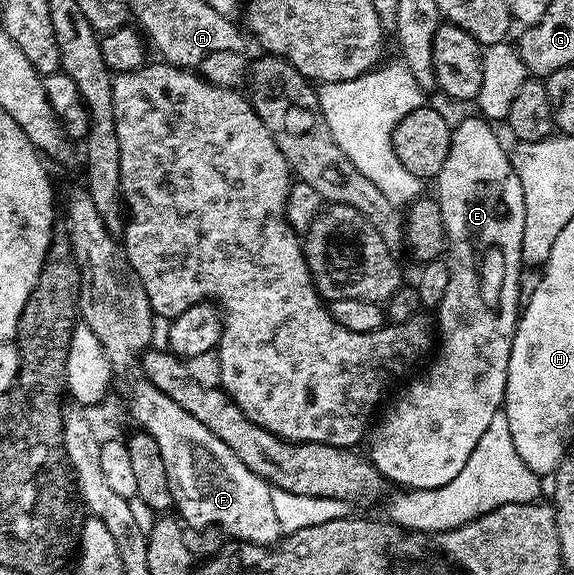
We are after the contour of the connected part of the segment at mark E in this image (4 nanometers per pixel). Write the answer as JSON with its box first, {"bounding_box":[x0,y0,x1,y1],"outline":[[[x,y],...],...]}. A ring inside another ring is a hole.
{"bounding_box":[367,117,525,491],"outline":[[[484,117],[477,119],[465,119],[461,124],[453,127],[453,136],[451,137],[451,149],[447,153],[447,161],[443,161],[443,169],[439,169],[435,186],[435,198],[437,204],[441,206],[441,216],[445,226],[445,238],[447,240],[448,254],[453,254],[453,259],[448,260],[449,280],[447,281],[447,293],[443,295],[443,301],[439,310],[436,312],[435,319],[439,324],[439,351],[441,347],[441,356],[429,367],[429,372],[422,379],[417,379],[414,383],[409,383],[405,387],[405,392],[393,403],[393,408],[381,419],[381,424],[374,426],[368,432],[367,444],[369,451],[367,458],[373,463],[375,469],[381,473],[390,484],[397,485],[403,483],[407,489],[416,489],[418,491],[430,491],[436,487],[447,485],[447,481],[455,481],[459,473],[463,473],[463,465],[467,465],[467,457],[479,445],[479,437],[487,433],[491,421],[502,410],[505,401],[505,386],[507,385],[507,365],[511,357],[511,345],[513,344],[513,334],[517,331],[519,320],[519,308],[522,306],[519,301],[519,283],[523,280],[521,266],[523,260],[521,250],[523,249],[523,221],[525,220],[525,206],[523,205],[523,185],[519,185],[519,177],[513,168],[513,161],[510,152],[505,151],[501,144],[499,136],[493,132],[494,124]]]}

